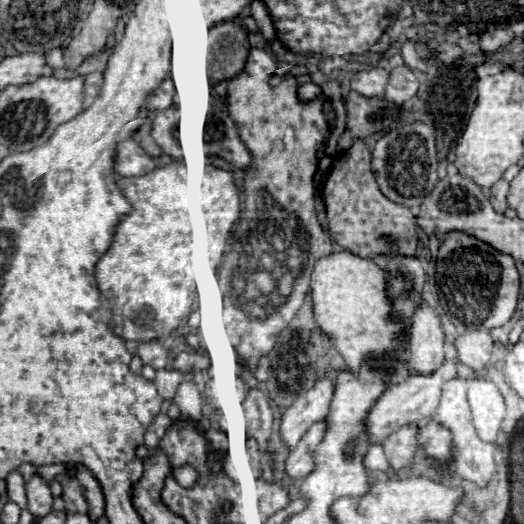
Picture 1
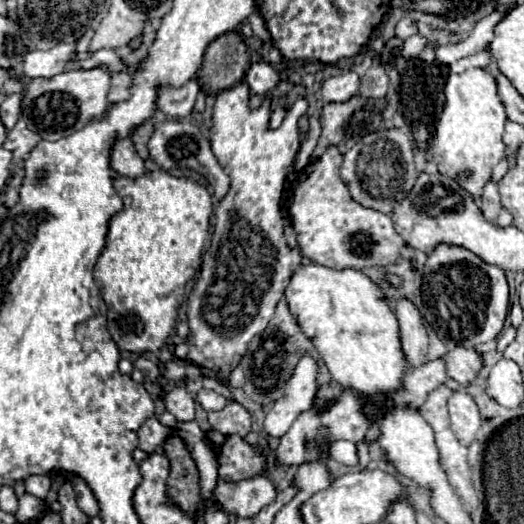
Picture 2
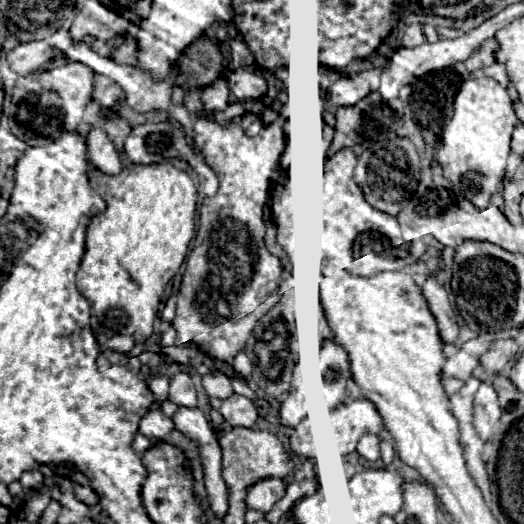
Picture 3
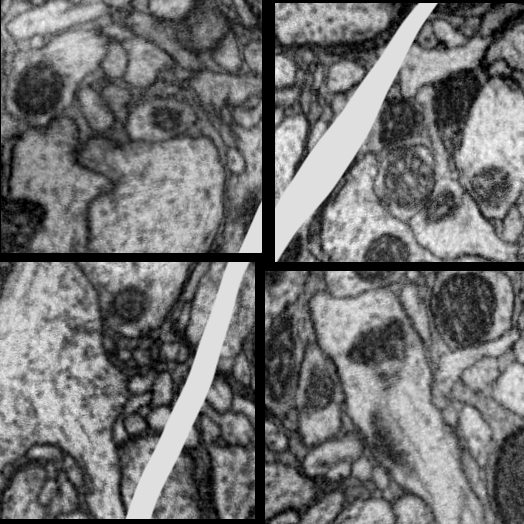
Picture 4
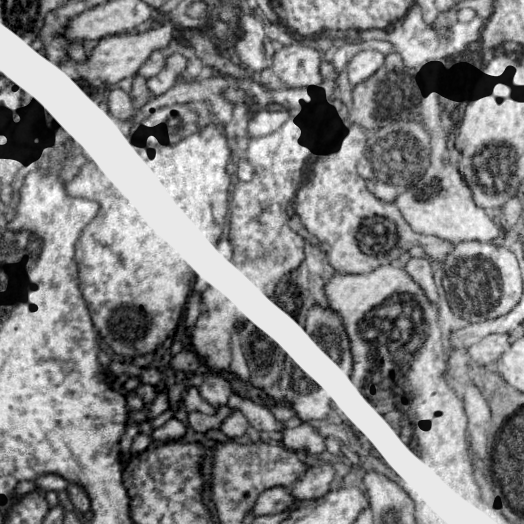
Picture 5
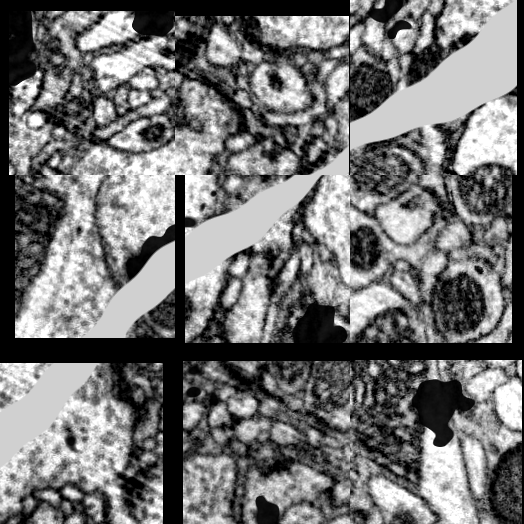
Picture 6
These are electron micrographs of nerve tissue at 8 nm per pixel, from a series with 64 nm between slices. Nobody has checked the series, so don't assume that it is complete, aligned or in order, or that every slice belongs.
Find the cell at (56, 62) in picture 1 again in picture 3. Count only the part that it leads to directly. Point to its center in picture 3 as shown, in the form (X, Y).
(143, 95)

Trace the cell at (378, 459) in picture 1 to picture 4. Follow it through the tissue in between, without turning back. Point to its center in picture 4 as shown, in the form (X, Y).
(362, 470)

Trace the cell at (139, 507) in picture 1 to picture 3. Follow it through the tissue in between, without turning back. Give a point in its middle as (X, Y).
(168, 496)

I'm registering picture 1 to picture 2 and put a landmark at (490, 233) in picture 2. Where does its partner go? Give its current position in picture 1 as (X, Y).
(500, 226)

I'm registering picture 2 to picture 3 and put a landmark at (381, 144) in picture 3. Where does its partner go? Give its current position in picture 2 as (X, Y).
(370, 139)

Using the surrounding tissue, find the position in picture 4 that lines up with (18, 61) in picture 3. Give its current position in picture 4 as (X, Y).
(13, 34)

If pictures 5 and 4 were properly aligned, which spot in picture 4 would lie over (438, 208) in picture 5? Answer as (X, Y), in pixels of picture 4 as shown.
(444, 226)

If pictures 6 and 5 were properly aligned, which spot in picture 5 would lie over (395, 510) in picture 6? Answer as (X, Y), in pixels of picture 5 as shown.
(383, 496)

